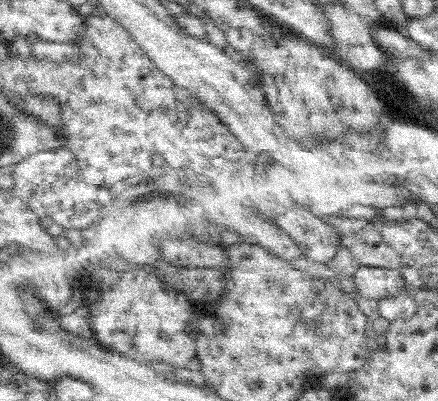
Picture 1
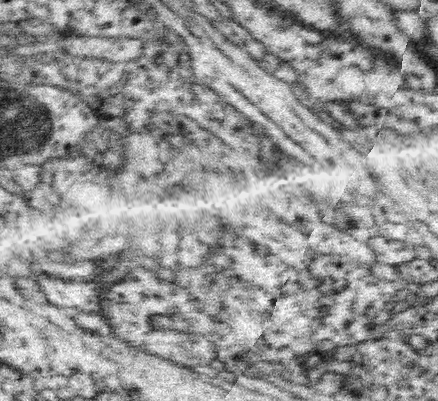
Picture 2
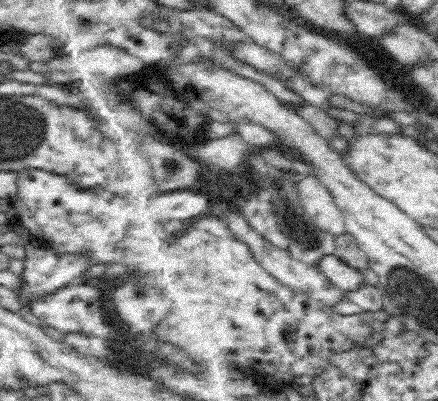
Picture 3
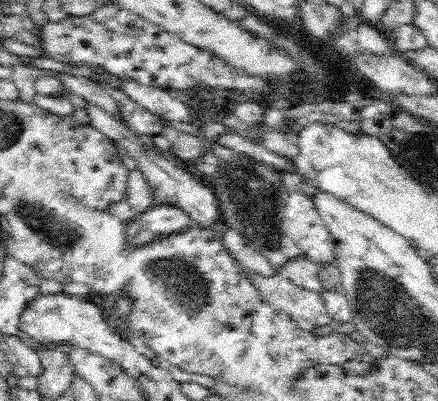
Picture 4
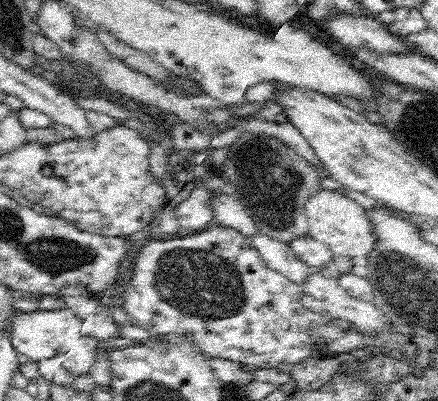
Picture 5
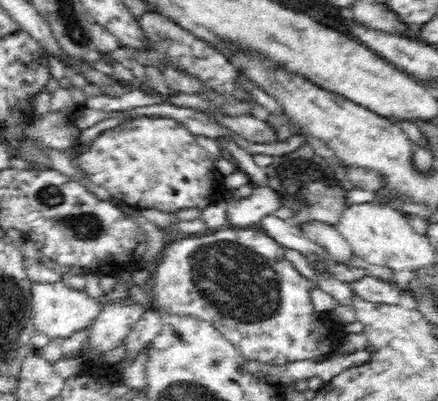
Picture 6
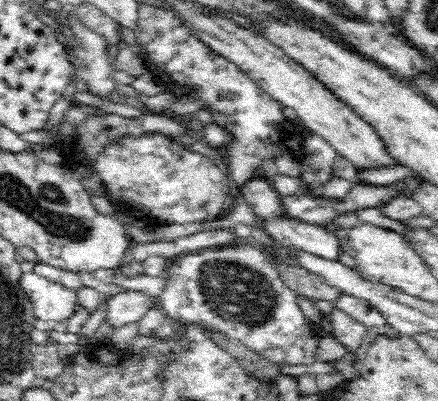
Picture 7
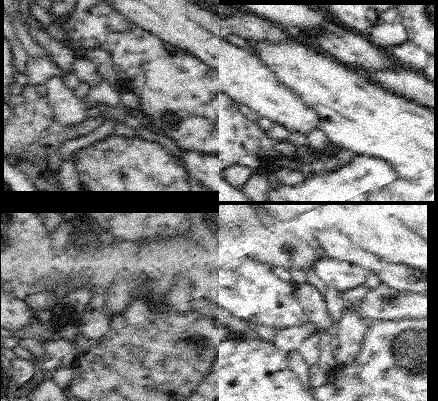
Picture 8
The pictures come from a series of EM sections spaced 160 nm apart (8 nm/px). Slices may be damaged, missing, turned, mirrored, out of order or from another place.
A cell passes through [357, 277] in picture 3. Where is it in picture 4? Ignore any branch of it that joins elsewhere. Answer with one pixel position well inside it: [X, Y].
[304, 272]

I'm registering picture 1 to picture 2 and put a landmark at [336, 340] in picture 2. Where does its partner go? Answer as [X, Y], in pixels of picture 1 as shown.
[320, 369]

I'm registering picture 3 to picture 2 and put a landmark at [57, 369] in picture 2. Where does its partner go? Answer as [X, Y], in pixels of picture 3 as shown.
[33, 387]

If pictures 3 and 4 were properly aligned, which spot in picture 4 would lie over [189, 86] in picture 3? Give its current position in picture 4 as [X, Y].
[168, 100]

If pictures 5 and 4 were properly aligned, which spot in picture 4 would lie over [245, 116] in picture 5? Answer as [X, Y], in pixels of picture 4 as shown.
[238, 122]

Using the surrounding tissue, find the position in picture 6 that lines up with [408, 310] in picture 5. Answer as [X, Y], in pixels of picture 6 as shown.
[431, 315]

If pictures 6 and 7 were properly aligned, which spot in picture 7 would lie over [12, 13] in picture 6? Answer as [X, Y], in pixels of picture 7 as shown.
[30, 18]

